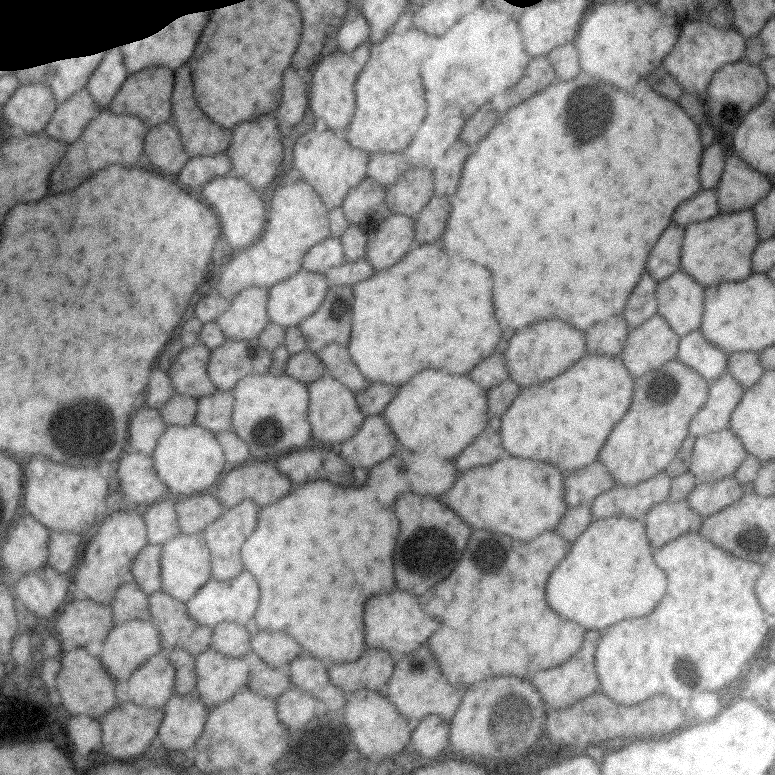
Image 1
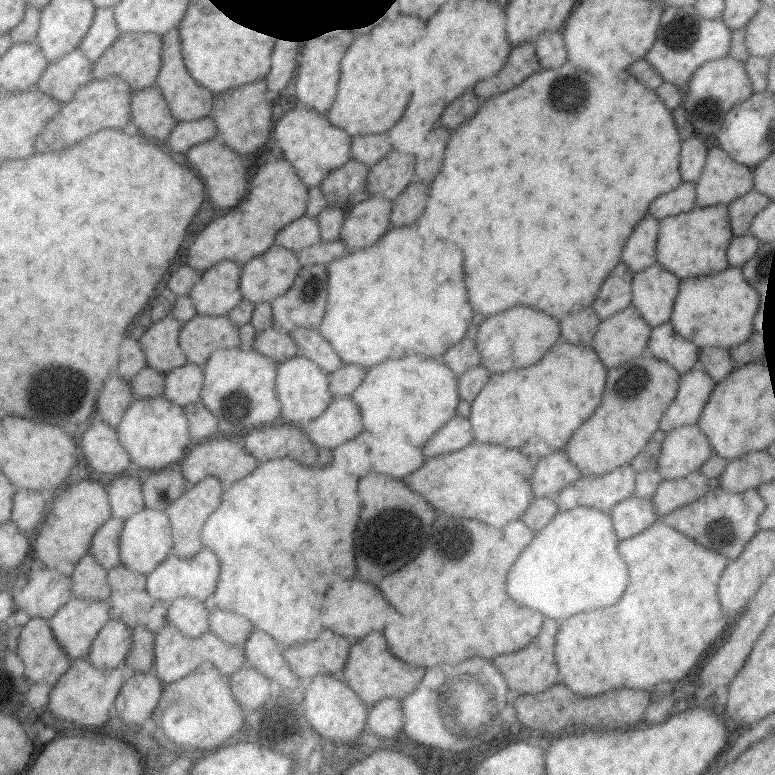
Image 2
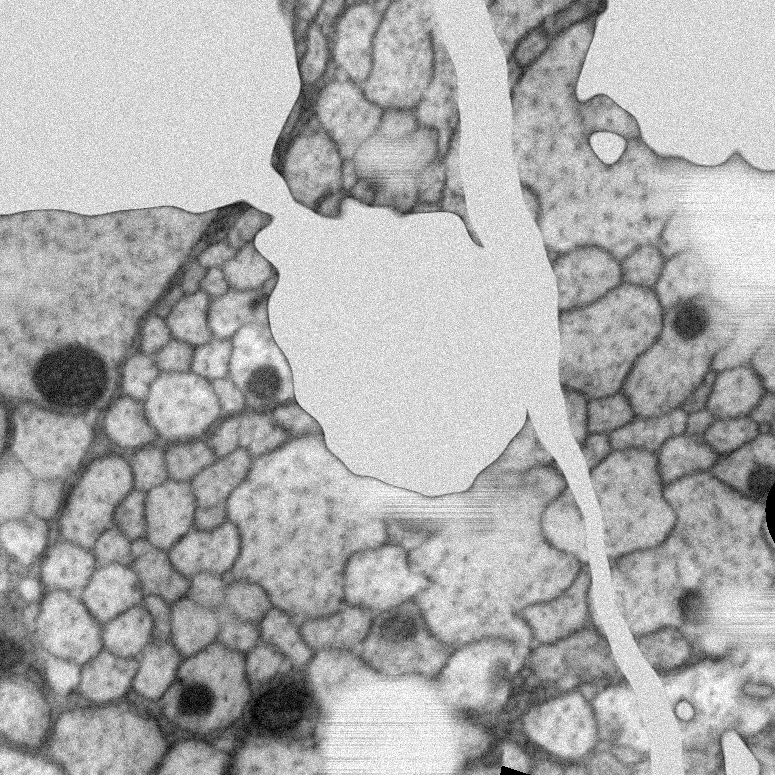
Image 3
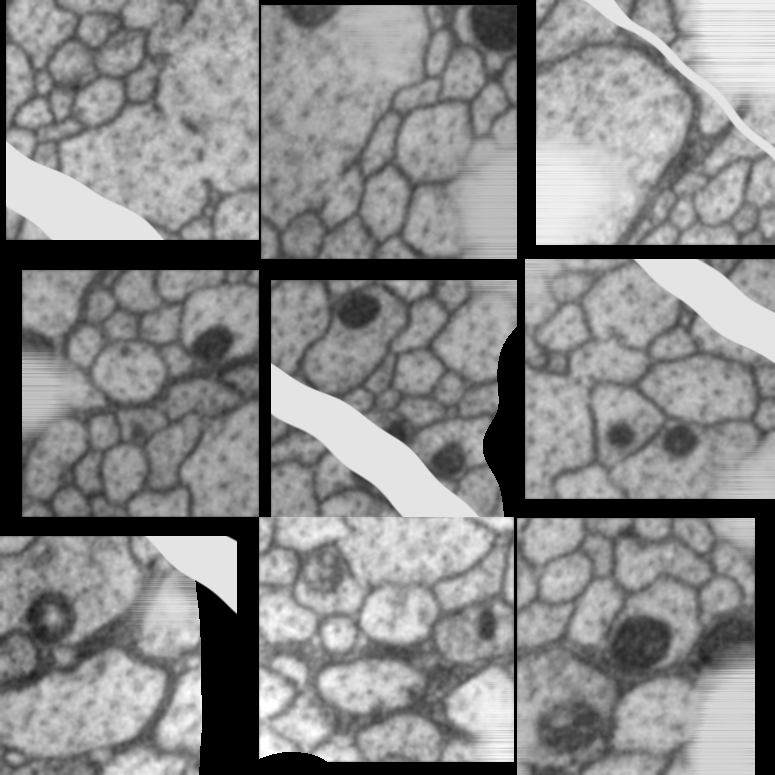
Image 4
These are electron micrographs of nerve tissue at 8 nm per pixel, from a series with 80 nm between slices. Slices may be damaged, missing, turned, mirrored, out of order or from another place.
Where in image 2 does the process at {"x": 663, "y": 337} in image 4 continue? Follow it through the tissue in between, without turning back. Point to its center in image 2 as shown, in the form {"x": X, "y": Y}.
{"x": 457, "y": 432}

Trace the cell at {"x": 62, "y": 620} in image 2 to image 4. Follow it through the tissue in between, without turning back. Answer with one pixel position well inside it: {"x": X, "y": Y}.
{"x": 554, "y": 532}

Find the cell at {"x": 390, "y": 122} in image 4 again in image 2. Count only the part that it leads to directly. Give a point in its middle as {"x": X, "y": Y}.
{"x": 639, "y": 252}

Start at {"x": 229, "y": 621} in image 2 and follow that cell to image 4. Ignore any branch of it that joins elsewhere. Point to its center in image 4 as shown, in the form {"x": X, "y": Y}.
{"x": 696, "y": 535}

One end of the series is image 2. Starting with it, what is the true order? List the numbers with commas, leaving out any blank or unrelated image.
2, 1, 3, 4

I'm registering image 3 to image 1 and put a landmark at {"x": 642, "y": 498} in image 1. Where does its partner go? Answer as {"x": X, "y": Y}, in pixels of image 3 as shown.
{"x": 656, "y": 435}

